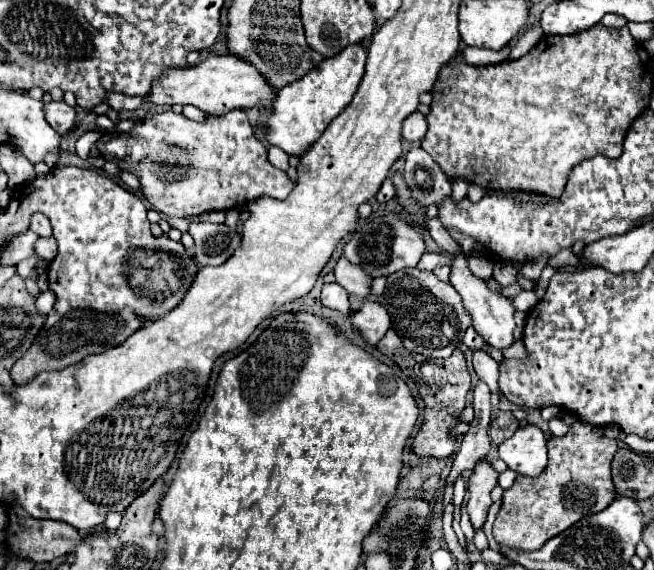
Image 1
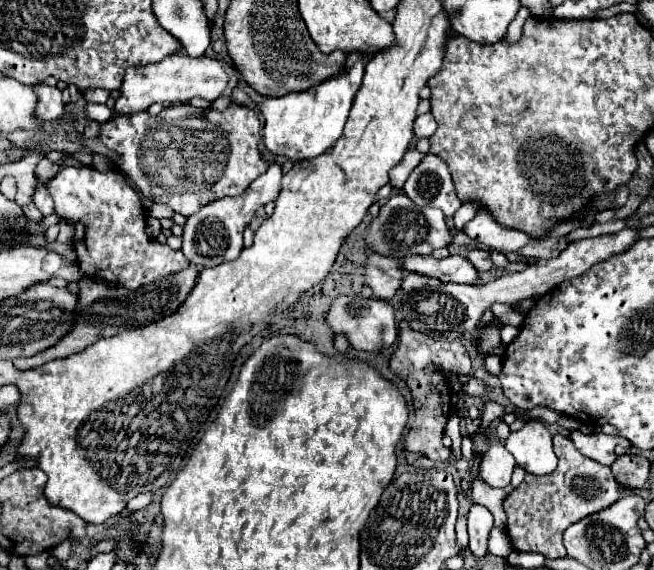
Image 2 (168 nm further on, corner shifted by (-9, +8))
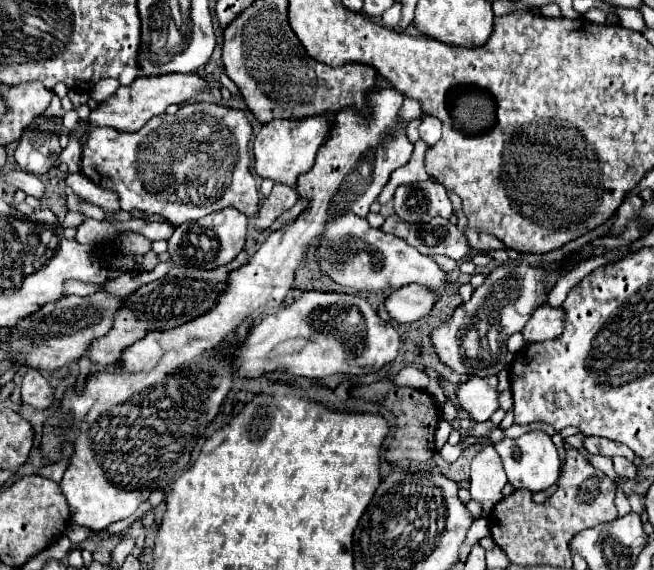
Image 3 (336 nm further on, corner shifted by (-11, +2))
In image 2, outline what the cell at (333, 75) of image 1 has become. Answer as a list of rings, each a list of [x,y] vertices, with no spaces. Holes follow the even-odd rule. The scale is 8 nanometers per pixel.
[[[347,53],[345,67],[337,77],[329,77],[307,91],[289,93],[283,97],[265,99],[263,103],[257,103],[265,117],[265,127],[263,127],[265,147],[275,155],[285,155],[293,161],[313,159],[325,153],[329,147],[333,147],[333,143],[343,133],[345,121],[349,117],[349,109],[353,105],[353,97],[361,87],[363,73],[365,73],[363,55]]]

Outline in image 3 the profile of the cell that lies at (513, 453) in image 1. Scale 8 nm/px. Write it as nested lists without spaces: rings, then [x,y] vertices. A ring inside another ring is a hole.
[[[531,431],[517,439],[505,437],[503,441],[495,443],[495,451],[499,453],[499,457],[503,461],[503,469],[507,473],[507,483],[513,485],[513,489],[527,489],[531,493],[547,491],[559,479],[561,461],[559,461],[557,449],[553,445],[551,437],[543,431]]]

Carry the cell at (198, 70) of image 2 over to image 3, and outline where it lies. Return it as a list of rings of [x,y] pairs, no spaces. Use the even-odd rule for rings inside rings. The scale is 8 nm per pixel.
[[[171,73],[171,75],[161,75],[161,77],[139,77],[135,79],[135,83],[131,83],[129,87],[119,87],[115,91],[115,95],[111,95],[109,99],[101,101],[97,109],[91,111],[87,125],[89,127],[115,127],[117,131],[127,131],[127,133],[135,133],[139,131],[151,117],[165,113],[165,109],[169,105],[181,105],[187,99],[195,97],[197,93],[207,89],[207,81],[199,75],[187,73]]]

